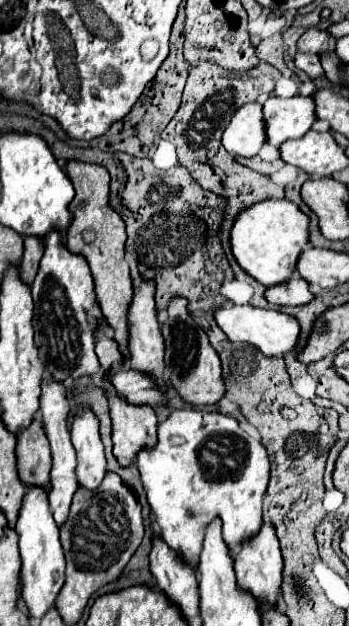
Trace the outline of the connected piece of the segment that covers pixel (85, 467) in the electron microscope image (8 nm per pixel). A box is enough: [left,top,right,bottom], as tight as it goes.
[70,407,106,491]

